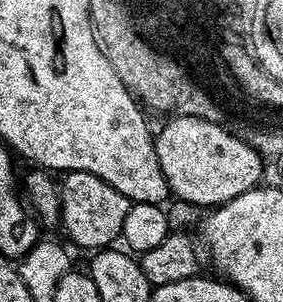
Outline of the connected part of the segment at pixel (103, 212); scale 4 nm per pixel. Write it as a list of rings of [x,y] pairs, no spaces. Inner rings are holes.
[[[69,172],[62,177],[59,188],[59,218],[61,228],[79,248],[102,250],[114,245],[122,237],[125,214],[129,214],[131,201],[125,198],[109,182],[88,172]]]

